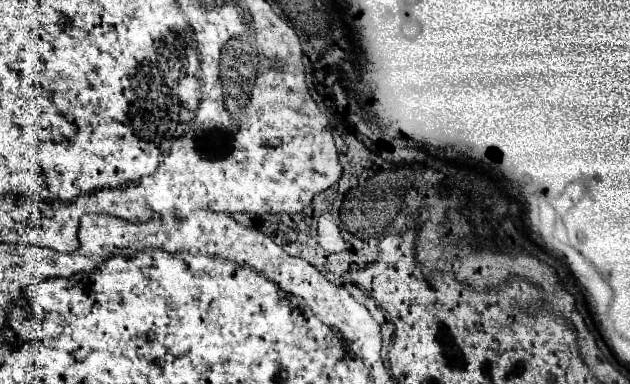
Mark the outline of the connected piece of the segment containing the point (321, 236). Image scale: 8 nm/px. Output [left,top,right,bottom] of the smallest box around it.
[318,213,346,251]

